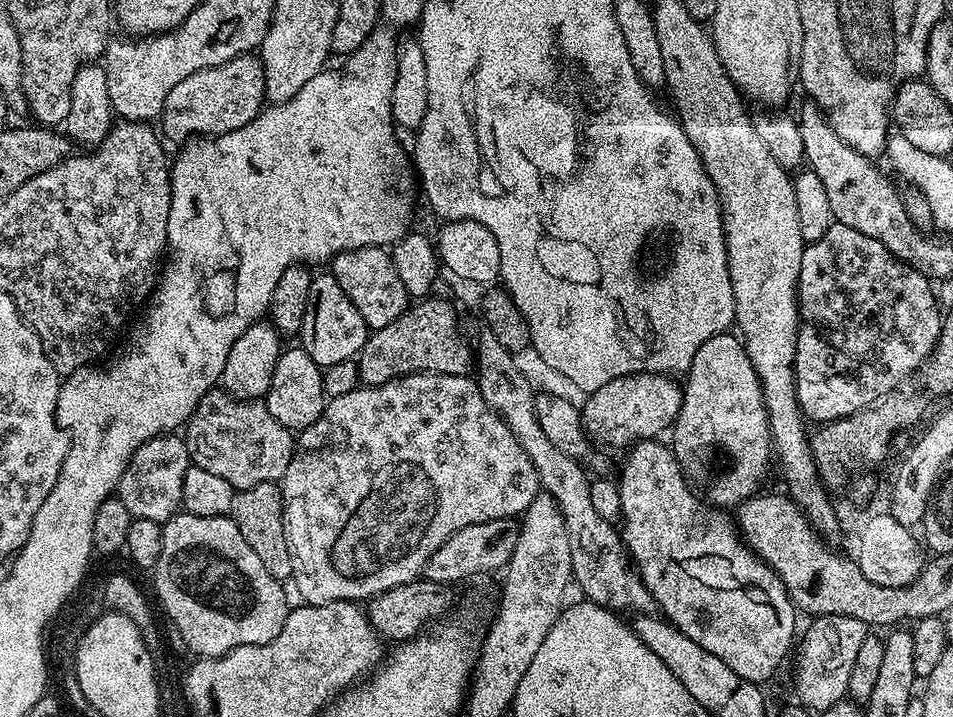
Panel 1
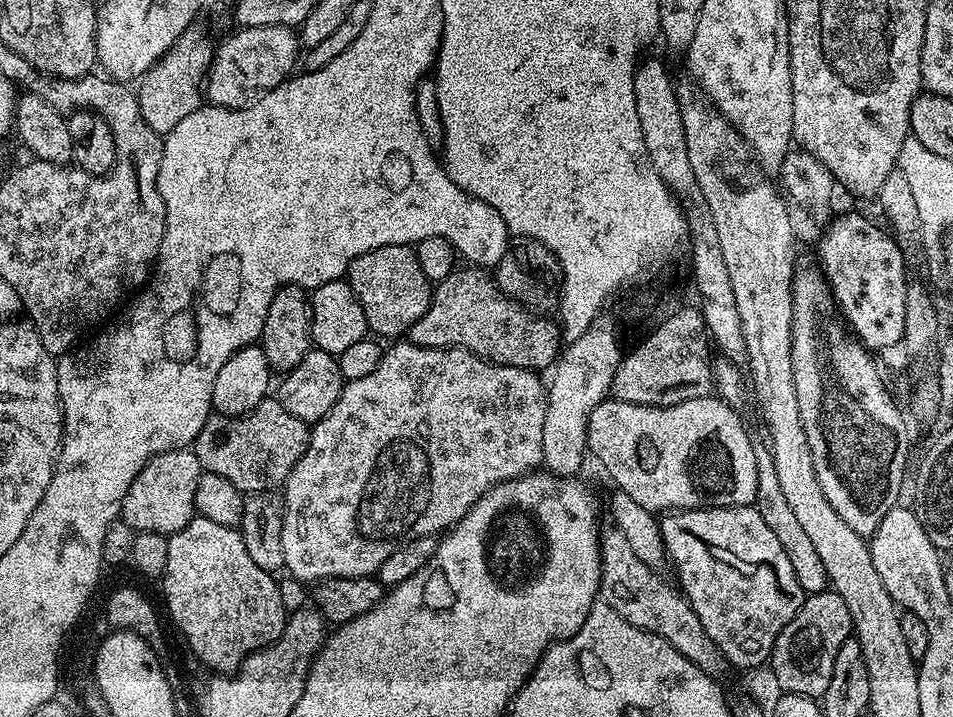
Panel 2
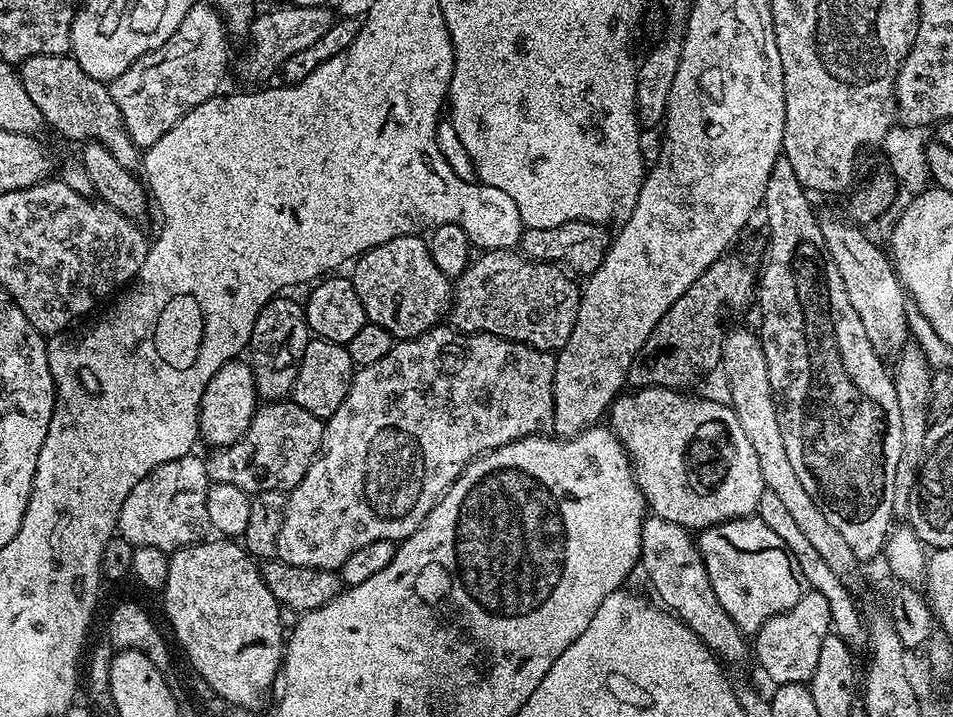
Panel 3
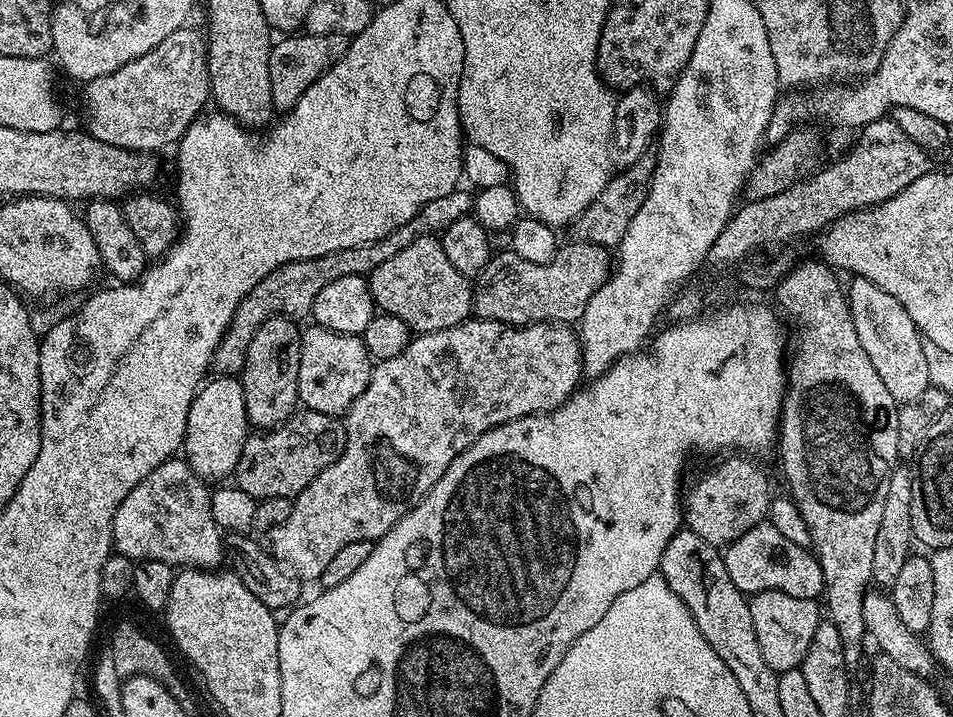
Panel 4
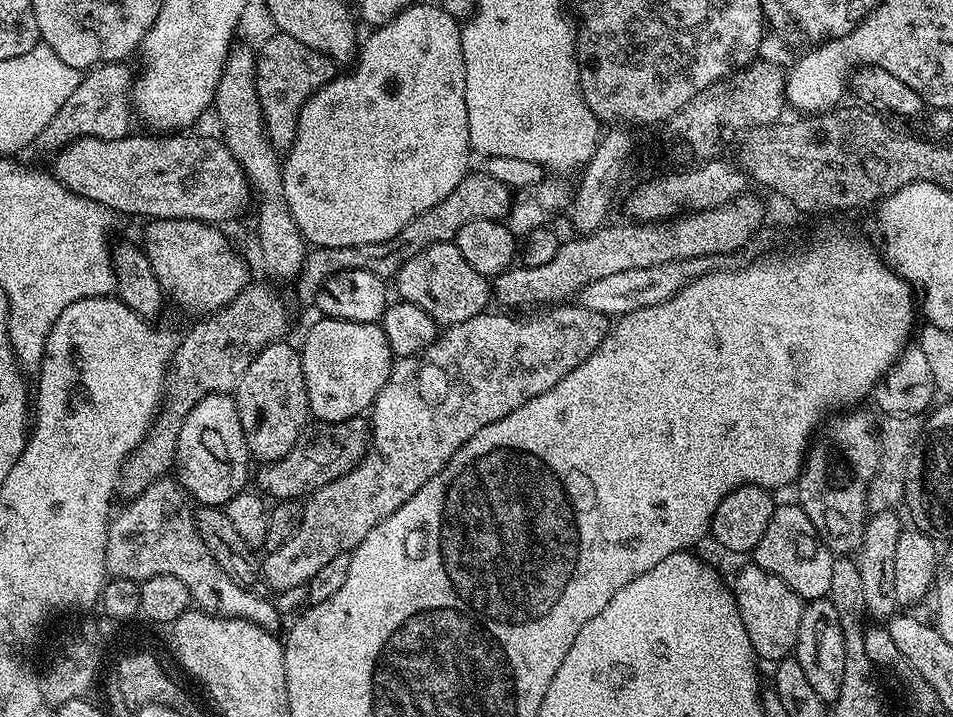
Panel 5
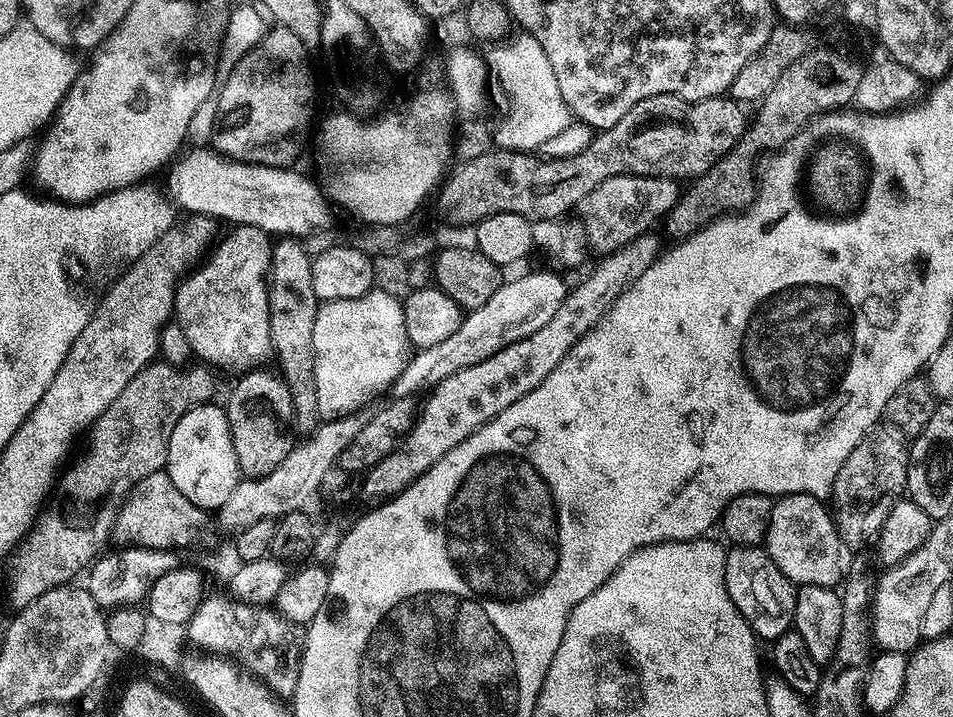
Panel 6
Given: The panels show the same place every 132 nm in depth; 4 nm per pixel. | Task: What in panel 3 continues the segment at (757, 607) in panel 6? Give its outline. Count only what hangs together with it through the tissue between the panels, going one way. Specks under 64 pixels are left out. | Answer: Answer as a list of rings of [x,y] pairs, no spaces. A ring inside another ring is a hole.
[[[808,590],[804,597],[790,610],[780,614],[774,614],[761,628],[754,634],[754,660],[760,663],[760,668],[773,680],[773,685],[782,684],[808,684],[814,674],[814,668],[818,666],[818,654],[822,651],[822,642],[832,631],[832,618],[830,616],[830,602],[822,598],[822,594]]]

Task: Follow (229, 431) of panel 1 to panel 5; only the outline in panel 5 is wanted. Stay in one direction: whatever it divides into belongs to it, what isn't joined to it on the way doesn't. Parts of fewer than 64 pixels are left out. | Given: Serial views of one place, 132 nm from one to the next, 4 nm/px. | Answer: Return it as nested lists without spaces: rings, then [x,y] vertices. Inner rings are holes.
[[[355,416],[333,424],[309,423],[288,454],[280,460],[265,463],[261,467],[264,469],[257,476],[255,473],[254,480],[260,483],[259,491],[273,501],[307,497],[354,470],[354,466],[358,466],[366,454],[369,439],[370,424],[364,416]]]

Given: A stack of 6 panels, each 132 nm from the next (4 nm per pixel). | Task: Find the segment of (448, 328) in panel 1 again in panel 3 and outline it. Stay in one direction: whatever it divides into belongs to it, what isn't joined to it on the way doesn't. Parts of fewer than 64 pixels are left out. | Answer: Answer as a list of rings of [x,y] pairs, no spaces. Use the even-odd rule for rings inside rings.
[[[493,247],[477,255],[468,269],[455,277],[451,327],[457,332],[485,332],[555,353],[566,346],[580,309],[582,288],[571,279],[576,281],[559,263],[531,260],[512,248]]]

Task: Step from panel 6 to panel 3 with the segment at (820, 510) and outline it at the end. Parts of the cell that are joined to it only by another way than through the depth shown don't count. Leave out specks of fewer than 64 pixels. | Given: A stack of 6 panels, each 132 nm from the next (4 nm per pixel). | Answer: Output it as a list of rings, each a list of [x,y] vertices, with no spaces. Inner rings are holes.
[[[759,518],[727,520],[724,524],[703,529],[698,536],[698,547],[710,584],[714,586],[714,594],[718,594],[718,602],[722,602],[726,614],[734,618],[740,631],[745,634],[755,634],[771,616],[790,610],[794,602],[804,597],[806,585],[802,566],[798,566],[794,554],[784,545],[782,538],[778,538],[778,534],[774,534],[774,530],[770,530],[770,526]]]

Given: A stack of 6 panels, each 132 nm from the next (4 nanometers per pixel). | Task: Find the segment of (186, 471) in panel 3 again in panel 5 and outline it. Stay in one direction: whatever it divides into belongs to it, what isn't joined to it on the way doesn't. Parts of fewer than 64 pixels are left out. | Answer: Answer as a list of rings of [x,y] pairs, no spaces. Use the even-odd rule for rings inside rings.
[[[175,479],[155,480],[153,484],[146,486],[146,490],[142,490],[142,494],[131,497],[125,504],[128,505],[111,517],[108,526],[106,566],[109,577],[143,582],[158,574],[170,574],[174,578],[179,578],[186,586],[186,590],[190,590],[192,604],[199,611],[209,612],[211,616],[233,616],[239,620],[249,620],[269,630],[276,630],[282,623],[282,617],[271,599],[263,600],[262,597],[255,596],[251,587],[234,579],[229,572],[222,570],[222,566],[218,566],[218,562],[214,562],[214,554],[206,550],[206,542],[202,542],[202,538],[196,532],[193,505]]]

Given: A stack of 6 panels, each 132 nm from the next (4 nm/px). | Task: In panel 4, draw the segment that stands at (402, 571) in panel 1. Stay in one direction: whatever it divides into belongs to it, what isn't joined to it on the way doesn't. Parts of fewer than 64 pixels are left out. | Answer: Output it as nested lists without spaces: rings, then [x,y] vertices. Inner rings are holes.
[[[469,318],[453,328],[417,335],[408,341],[406,350],[402,350],[402,354],[394,354],[394,358],[375,361],[366,390],[362,390],[362,394],[358,394],[358,398],[354,398],[354,402],[348,407],[344,420],[345,438],[342,454],[334,463],[326,466],[326,470],[322,470],[322,474],[318,474],[318,478],[314,478],[314,482],[310,482],[310,486],[306,486],[306,490],[302,490],[294,497],[290,518],[286,518],[286,522],[282,522],[282,526],[273,528],[270,533],[272,555],[301,581],[319,581],[322,570],[326,570],[326,565],[333,560],[334,554],[338,554],[338,550],[342,550],[344,544],[362,542],[363,540],[375,542],[388,533],[415,504],[420,503],[420,499],[436,485],[438,478],[442,478],[442,474],[446,474],[450,462],[454,462],[454,458],[458,458],[458,454],[462,454],[468,449],[482,433],[488,432],[491,428],[497,428],[499,424],[505,424],[523,416],[533,416],[535,412],[553,412],[559,404],[564,404],[569,396],[577,391],[582,380],[583,369],[584,350],[580,346],[579,335],[569,325],[559,322],[517,326],[503,324],[497,320]]]

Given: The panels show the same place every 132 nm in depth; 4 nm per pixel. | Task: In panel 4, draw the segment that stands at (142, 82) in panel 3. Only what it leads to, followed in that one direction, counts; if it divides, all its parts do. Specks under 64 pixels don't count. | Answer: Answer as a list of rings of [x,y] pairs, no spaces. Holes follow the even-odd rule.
[[[191,26],[179,28],[174,30],[174,34],[170,34],[170,38],[158,42],[154,50],[142,54],[142,58],[134,58],[126,62],[126,66],[102,78],[87,81],[83,88],[84,116],[88,119],[88,125],[86,125],[88,135],[110,146],[131,148],[134,152],[145,154],[159,153],[159,148],[164,148],[167,144],[175,145],[184,135],[185,130],[191,124],[197,123],[198,117],[205,111],[204,103],[209,103],[210,100],[208,57],[201,40],[201,33],[199,36]]]

